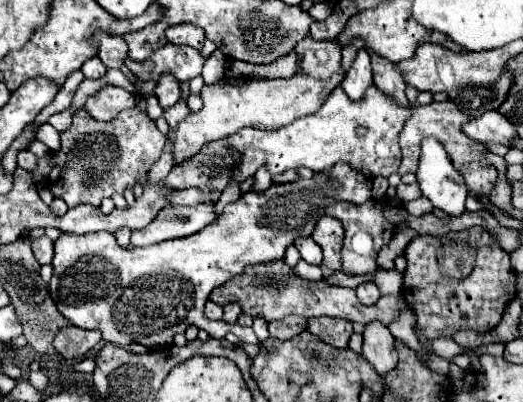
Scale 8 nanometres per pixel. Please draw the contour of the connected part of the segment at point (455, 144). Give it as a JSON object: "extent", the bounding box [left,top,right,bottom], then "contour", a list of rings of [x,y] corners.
{"extent":[399,101,497,201],"contour":[[[443,101],[443,103],[431,103],[431,105],[423,105],[423,107],[411,107],[411,117],[405,121],[405,127],[399,135],[399,143],[401,143],[401,153],[403,153],[403,161],[401,161],[401,167],[399,167],[399,175],[405,175],[405,173],[415,173],[417,171],[417,161],[419,161],[419,153],[421,153],[421,141],[425,137],[435,137],[441,141],[441,145],[445,147],[447,155],[451,157],[453,161],[453,167],[465,177],[467,181],[467,189],[471,193],[475,193],[479,199],[487,201],[487,197],[491,195],[495,183],[497,183],[497,169],[487,163],[483,159],[483,151],[485,151],[485,145],[483,143],[477,143],[477,141],[471,141],[463,131],[461,131],[461,125],[469,121],[467,115],[463,115],[459,111],[459,107],[453,103],[453,101]]]}

